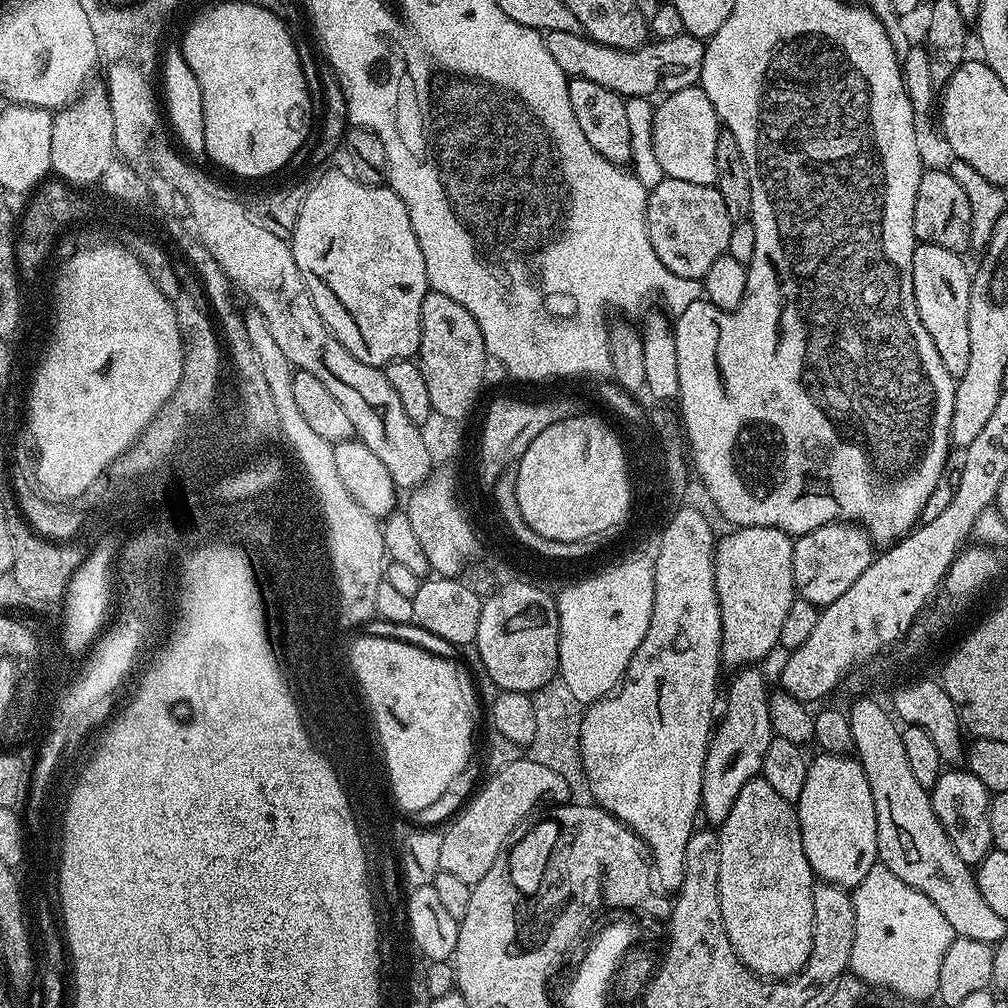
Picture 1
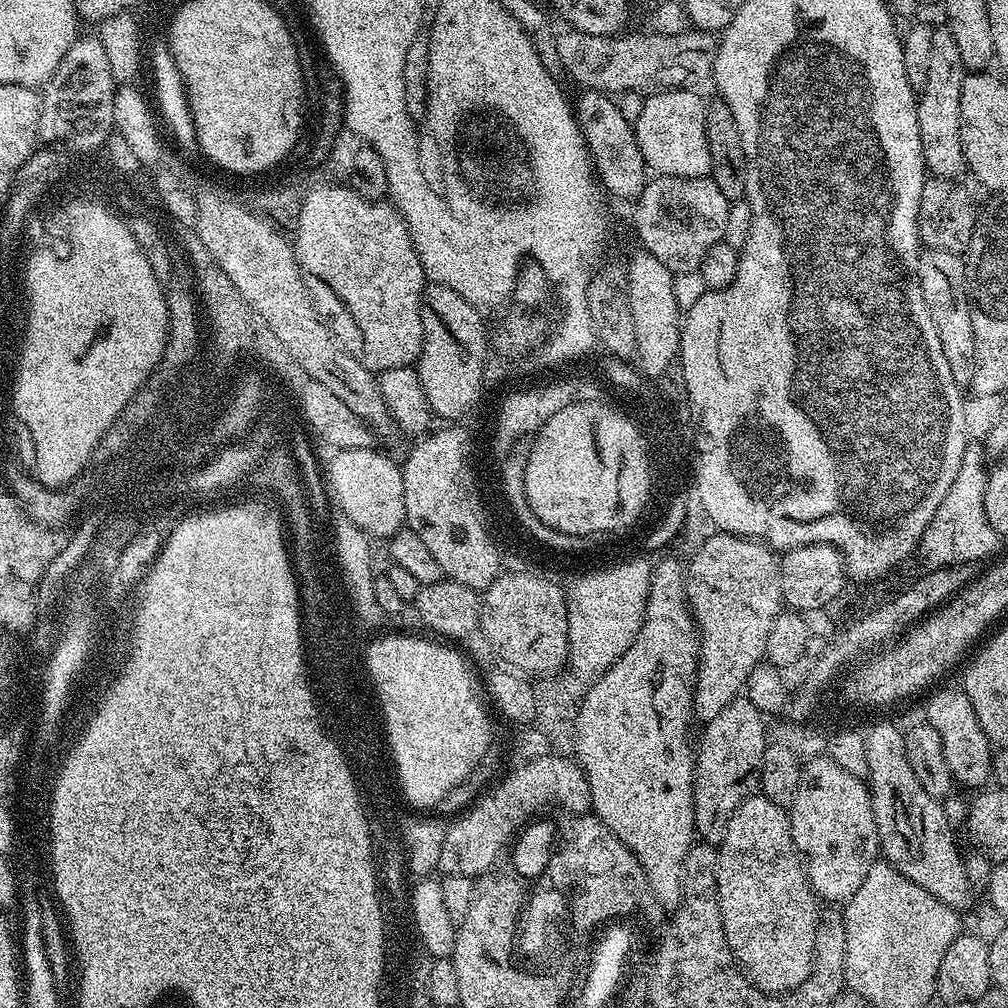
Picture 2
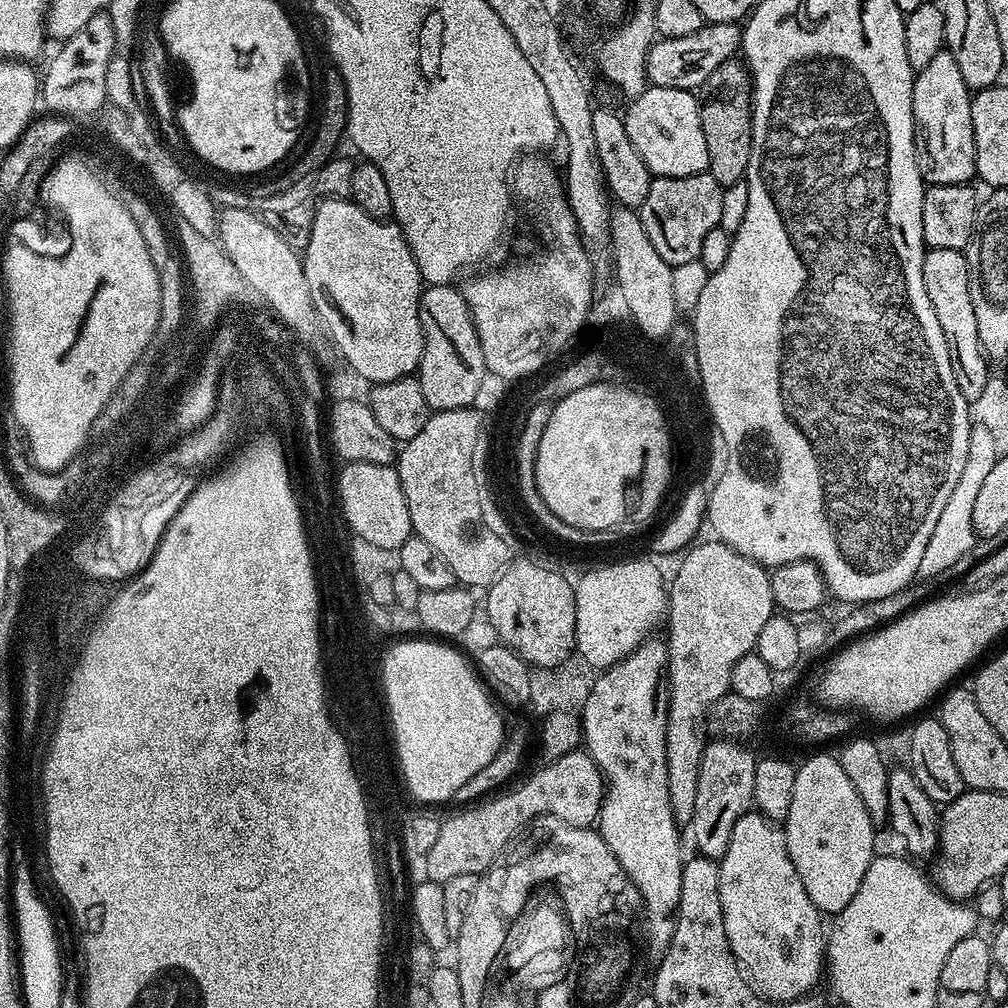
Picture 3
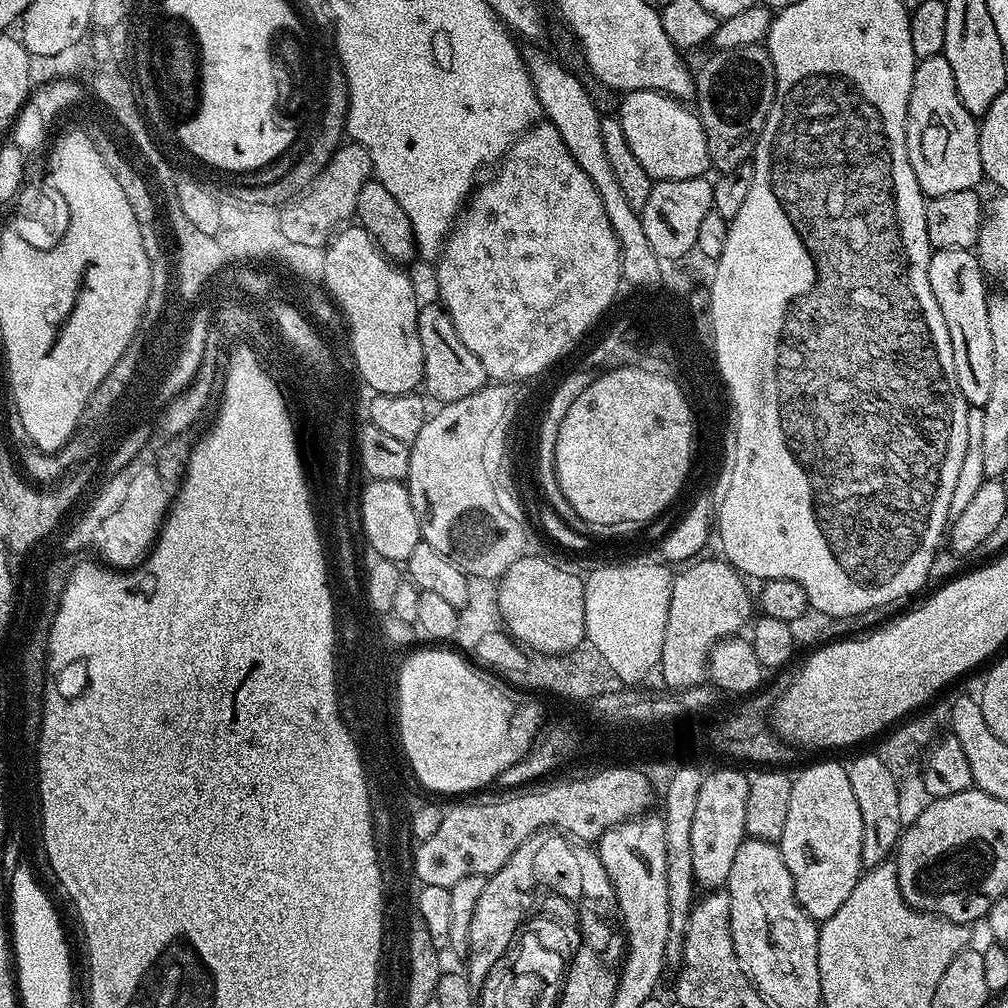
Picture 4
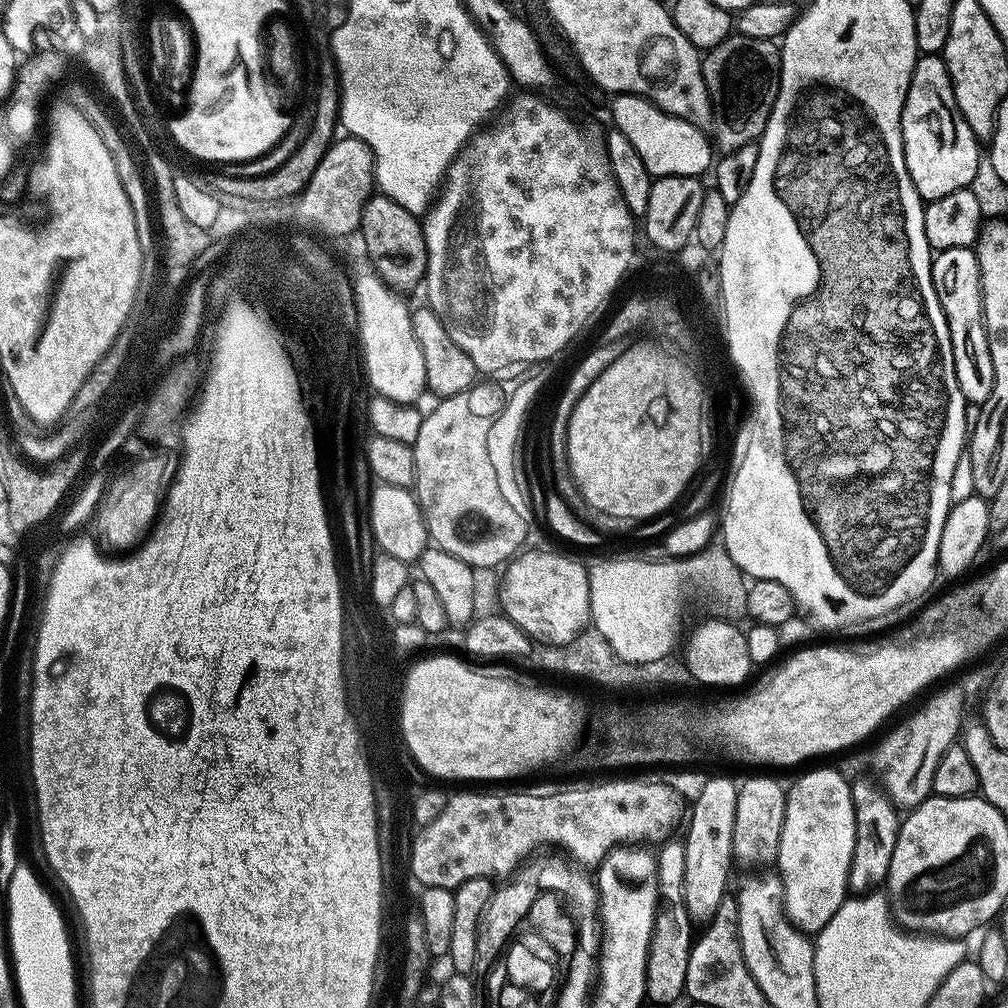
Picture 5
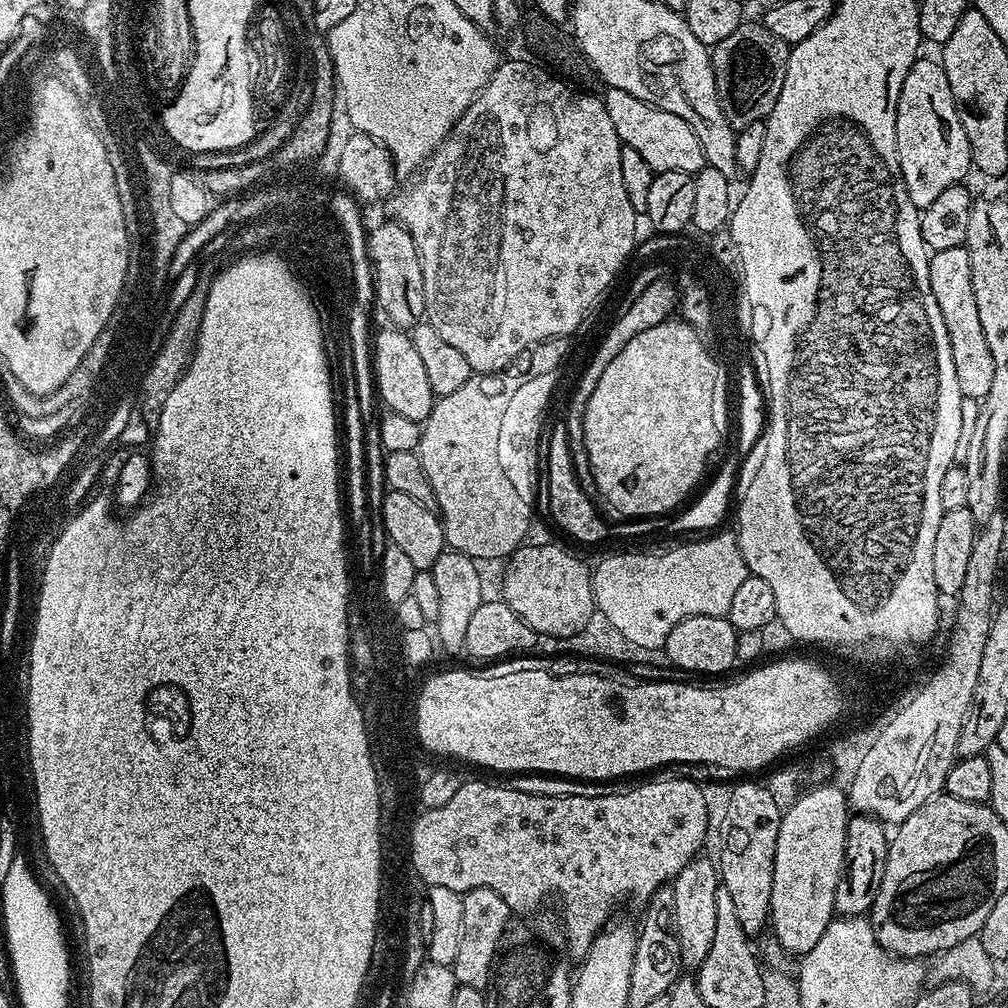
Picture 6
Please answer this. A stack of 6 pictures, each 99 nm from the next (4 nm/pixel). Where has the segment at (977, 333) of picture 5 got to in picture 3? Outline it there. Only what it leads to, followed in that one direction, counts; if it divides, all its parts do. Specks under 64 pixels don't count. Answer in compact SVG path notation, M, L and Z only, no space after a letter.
M928 248L922 262L922 282L926 286L926 294L930 294L930 306L934 306L934 314L938 314L938 326L942 326L946 334L958 390L962 390L964 399L971 402L978 398L986 387L990 377L990 361L980 349L978 322L974 318L974 302L970 302L967 255L961 250Z

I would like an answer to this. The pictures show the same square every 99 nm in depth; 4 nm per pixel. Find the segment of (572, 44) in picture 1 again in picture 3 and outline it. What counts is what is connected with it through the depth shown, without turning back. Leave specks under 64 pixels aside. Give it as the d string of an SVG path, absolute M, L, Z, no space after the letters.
M705 23L704 27L694 30L687 38L660 38L649 47L644 61L649 81L657 88L699 89L700 85L714 74L722 62L733 59L741 51L742 28L739 23Z

